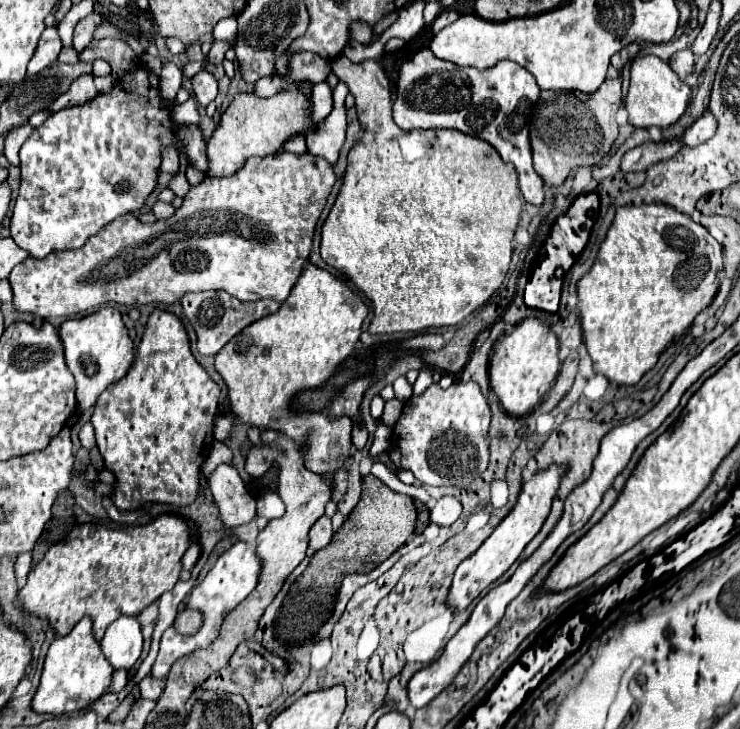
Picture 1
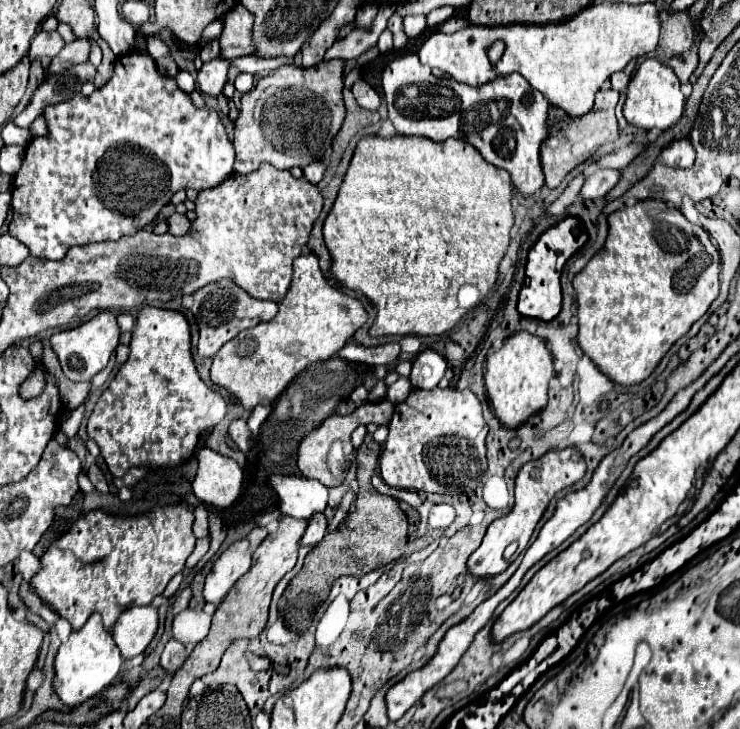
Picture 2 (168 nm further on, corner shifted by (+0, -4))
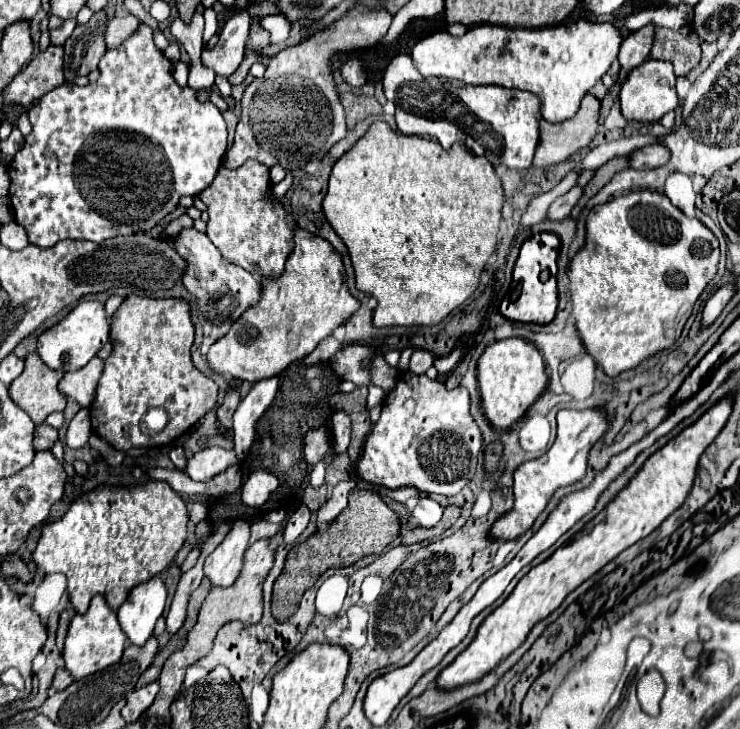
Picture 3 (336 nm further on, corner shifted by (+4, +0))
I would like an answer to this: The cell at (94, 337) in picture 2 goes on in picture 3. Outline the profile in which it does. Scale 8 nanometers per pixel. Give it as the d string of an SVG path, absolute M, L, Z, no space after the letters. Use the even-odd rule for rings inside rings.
M82 301L66 319L62 319L52 329L44 331L38 337L38 355L48 367L56 367L62 371L78 371L82 369L110 339L110 323L104 311L104 303L100 301Z

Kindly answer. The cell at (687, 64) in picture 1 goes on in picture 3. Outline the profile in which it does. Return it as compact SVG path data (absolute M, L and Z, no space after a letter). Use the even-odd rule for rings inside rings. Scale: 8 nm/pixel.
M682 27L680 31L656 29L652 59L664 59L674 65L674 73L684 77L700 63L700 39L694 35L692 27Z

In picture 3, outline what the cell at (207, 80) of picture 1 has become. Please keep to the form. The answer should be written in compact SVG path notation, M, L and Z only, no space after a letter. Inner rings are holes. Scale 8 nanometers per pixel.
M240 11L240 13L232 15L220 31L218 45L208 51L202 51L204 67L212 69L216 75L230 77L238 69L238 65L244 57L248 27L250 27L248 11Z

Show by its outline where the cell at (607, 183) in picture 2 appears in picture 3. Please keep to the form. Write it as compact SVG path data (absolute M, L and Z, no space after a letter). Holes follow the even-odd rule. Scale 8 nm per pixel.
M574 185L566 195L558 197L558 199L550 205L550 209L548 209L548 219L564 219L564 217L568 217L570 211L572 211L572 207L574 207L574 205L578 203L578 199L582 197L582 191L584 191L584 187Z

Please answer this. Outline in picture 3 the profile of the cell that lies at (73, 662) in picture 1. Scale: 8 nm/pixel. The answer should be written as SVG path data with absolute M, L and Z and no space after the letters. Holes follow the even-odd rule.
M102 595L92 597L90 601L90 609L84 615L74 615L68 627L68 635L66 635L66 643L62 649L62 661L64 661L64 669L74 677L74 679L84 679L86 675L104 671L106 667L118 663L118 659L122 657L126 647L126 635L122 633L118 619L116 619L116 611L112 611Z

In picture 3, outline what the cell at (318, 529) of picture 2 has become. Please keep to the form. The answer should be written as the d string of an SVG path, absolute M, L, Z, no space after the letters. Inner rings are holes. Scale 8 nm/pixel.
M300 505L300 507L290 515L290 519L288 519L288 523L286 523L286 529L284 529L284 535L282 535L282 537L284 537L284 543L294 543L294 541L298 539L298 535L304 533L304 529L308 527L310 517L312 517L310 509L308 509L306 505Z

